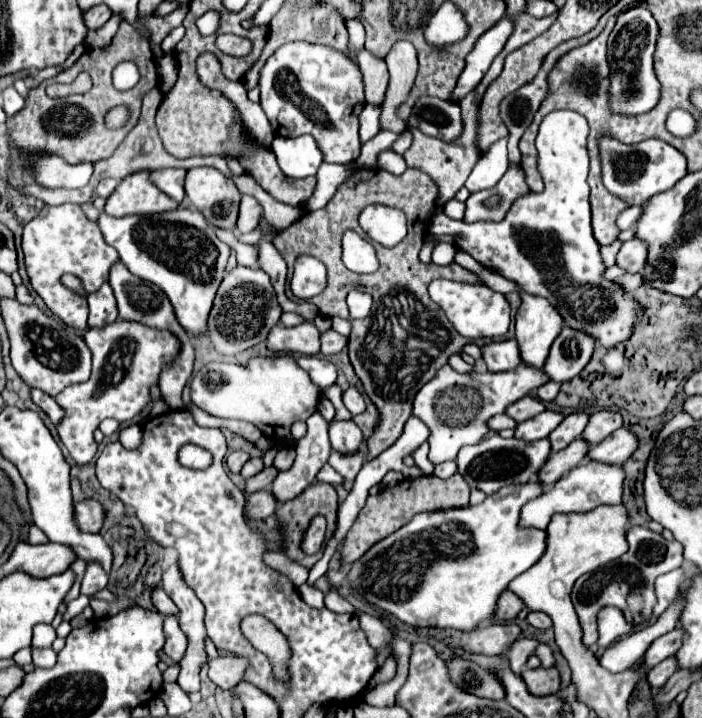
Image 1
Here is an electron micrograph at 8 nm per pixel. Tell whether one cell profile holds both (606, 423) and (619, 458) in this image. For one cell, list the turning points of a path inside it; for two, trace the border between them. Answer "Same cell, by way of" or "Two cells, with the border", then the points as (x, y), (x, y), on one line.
Two cells, with the border (590, 445), (600, 444), (603, 440), (606, 440), (607, 436), (611, 436), (611, 434), (615, 432), (615, 430), (624, 427)

